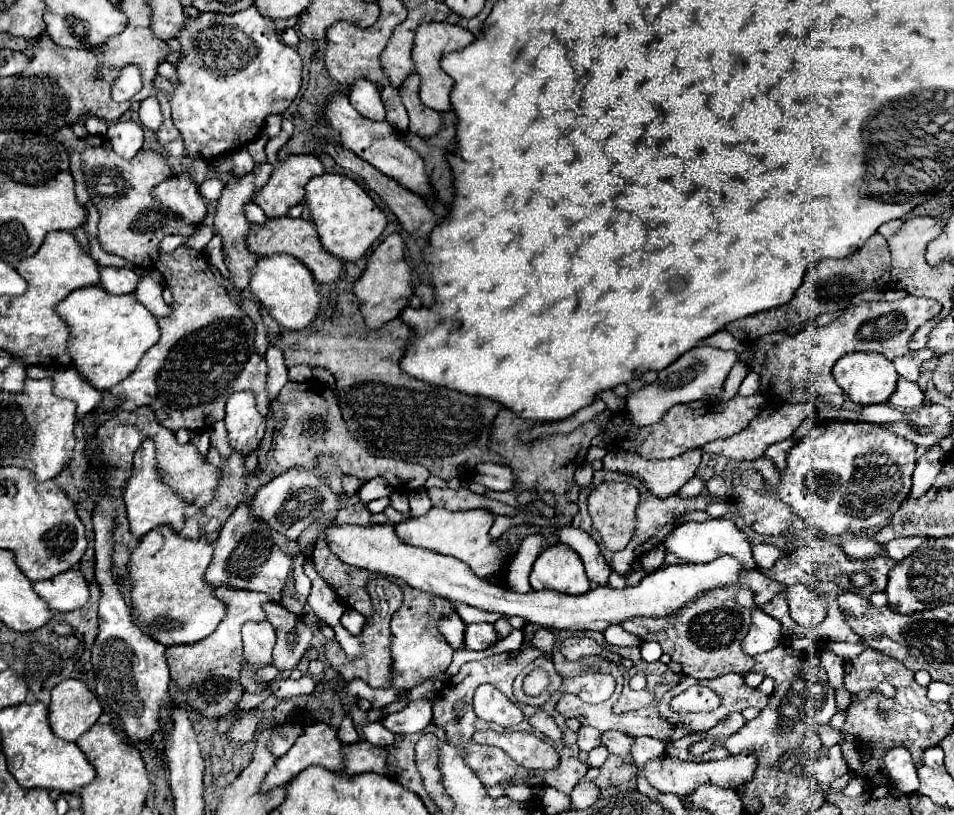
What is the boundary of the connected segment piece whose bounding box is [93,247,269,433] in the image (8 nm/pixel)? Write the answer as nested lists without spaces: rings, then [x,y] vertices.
[[[179,247],[173,253],[161,253],[157,269],[173,295],[171,315],[159,319],[159,343],[143,355],[137,369],[119,385],[103,391],[103,399],[93,411],[93,425],[103,425],[119,409],[149,405],[153,411],[163,409],[169,415],[161,423],[169,431],[201,431],[225,417],[225,403],[237,391],[253,391],[257,411],[265,417],[269,411],[267,365],[253,347],[253,321],[227,299],[227,291],[215,281],[205,255]]]

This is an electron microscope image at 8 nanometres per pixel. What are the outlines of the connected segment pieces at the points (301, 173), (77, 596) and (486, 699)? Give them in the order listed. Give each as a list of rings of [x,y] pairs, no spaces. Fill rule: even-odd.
[[[281,130],[278,135],[271,138],[265,146],[267,161],[273,165],[273,173],[267,181],[267,185],[263,185],[263,189],[259,189],[253,195],[253,203],[257,203],[267,217],[283,217],[287,215],[287,209],[293,205],[299,205],[303,201],[305,195],[305,185],[311,177],[321,175],[323,173],[323,165],[315,155],[289,155],[285,161],[279,159],[279,149],[283,147],[290,139],[289,134]]]
[[[77,569],[63,571],[47,581],[37,581],[33,589],[51,611],[73,611],[89,601],[89,585]]]
[[[481,684],[477,688],[473,709],[479,719],[499,723],[504,728],[513,727],[524,719],[521,710],[490,684]]]

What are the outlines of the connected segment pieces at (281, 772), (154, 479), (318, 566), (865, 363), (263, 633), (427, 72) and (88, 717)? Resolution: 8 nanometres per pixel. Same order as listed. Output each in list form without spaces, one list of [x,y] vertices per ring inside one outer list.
[[[313,723],[303,729],[301,737],[295,741],[295,745],[275,761],[271,771],[267,773],[265,781],[261,783],[261,791],[269,791],[273,787],[283,787],[287,785],[293,777],[297,777],[303,769],[311,765],[321,765],[329,771],[341,771],[343,769],[343,755],[341,755],[341,741],[337,739],[337,729],[331,727],[329,723]]]
[[[145,439],[141,443],[141,447],[135,451],[135,459],[133,459],[133,473],[131,479],[127,481],[125,489],[123,489],[123,501],[127,507],[127,519],[129,519],[129,529],[133,537],[141,537],[145,533],[149,533],[151,529],[159,527],[159,525],[169,525],[173,531],[181,531],[185,525],[185,507],[187,503],[183,503],[183,499],[179,499],[179,495],[175,495],[157,475],[155,471],[155,445],[151,443],[151,439]]]
[[[319,535],[313,551],[313,565],[319,577],[337,591],[339,599],[349,605],[351,609],[359,611],[363,617],[373,615],[373,605],[367,595],[365,583],[367,579],[377,577],[375,573],[361,571],[359,567],[347,567],[345,563],[339,563],[331,551],[327,551],[327,543],[323,543],[323,535]]]
[[[847,353],[835,363],[833,377],[839,383],[839,387],[851,397],[853,403],[873,405],[873,403],[885,403],[891,397],[899,375],[893,363],[881,353]]]
[[[249,621],[243,625],[243,645],[245,645],[245,669],[241,675],[243,689],[247,693],[261,693],[265,689],[263,683],[255,683],[253,675],[259,665],[271,663],[271,649],[275,645],[275,629],[269,621]]]
[[[433,21],[433,23],[423,23],[417,27],[415,31],[415,45],[413,45],[413,53],[411,53],[411,59],[415,63],[415,73],[419,75],[421,79],[421,87],[419,87],[419,97],[421,97],[421,103],[427,105],[429,109],[435,109],[439,113],[443,111],[449,111],[451,109],[451,101],[449,101],[449,93],[453,89],[453,79],[439,67],[439,59],[445,55],[445,53],[451,53],[451,51],[459,51],[463,47],[467,47],[471,41],[473,41],[473,33],[463,29],[463,27],[457,27],[457,25],[451,25],[447,21]]]
[[[65,679],[51,689],[49,725],[59,739],[77,741],[95,725],[101,713],[97,697],[83,681]]]

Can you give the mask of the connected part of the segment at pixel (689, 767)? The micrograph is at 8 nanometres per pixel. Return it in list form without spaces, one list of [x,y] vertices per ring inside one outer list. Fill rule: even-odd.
[[[743,751],[739,755],[729,755],[727,759],[719,759],[719,761],[703,761],[703,763],[693,763],[693,761],[679,761],[667,755],[661,755],[657,759],[651,759],[645,767],[643,767],[643,775],[649,781],[651,787],[659,789],[661,793],[675,793],[679,797],[691,795],[699,785],[703,783],[713,783],[717,787],[731,787],[737,789],[739,785],[745,785],[753,779],[757,767],[757,759],[751,751]]]

